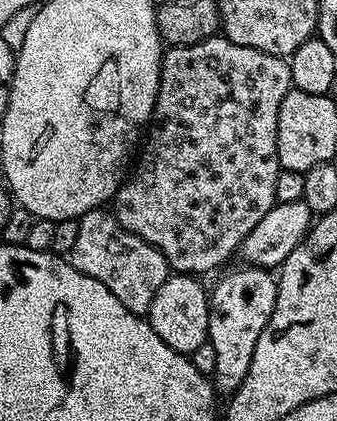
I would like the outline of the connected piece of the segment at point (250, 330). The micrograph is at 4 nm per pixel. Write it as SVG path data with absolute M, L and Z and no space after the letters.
M239 265L228 275L220 274L219 280L209 291L209 329L207 342L213 345L217 356L217 369L213 376L215 390L220 396L229 397L245 381L249 364L253 362L253 349L261 338L261 329L269 325L277 301L279 284L268 268L254 265Z

